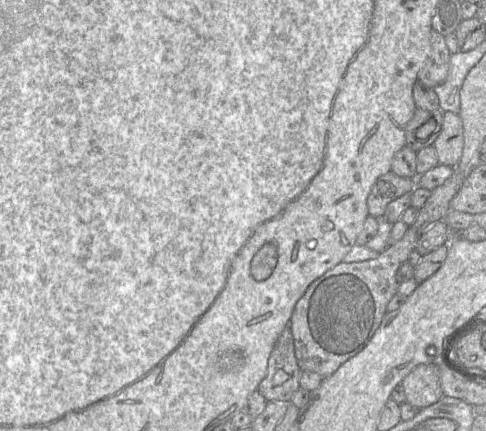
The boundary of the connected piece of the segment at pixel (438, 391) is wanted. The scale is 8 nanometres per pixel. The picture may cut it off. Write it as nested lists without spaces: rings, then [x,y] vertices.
[[[436,363],[417,365],[400,385],[405,393],[406,403],[418,409],[430,406],[444,396]]]

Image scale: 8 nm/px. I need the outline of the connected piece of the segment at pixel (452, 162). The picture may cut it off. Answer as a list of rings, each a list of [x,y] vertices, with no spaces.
[[[444,112],[441,131],[433,144],[438,163],[455,167],[461,159],[463,146],[464,132],[460,116]]]

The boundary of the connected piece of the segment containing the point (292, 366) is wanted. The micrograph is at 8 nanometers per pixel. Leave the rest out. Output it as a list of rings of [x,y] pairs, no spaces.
[[[288,326],[282,331],[269,356],[266,376],[257,391],[267,402],[289,403],[293,394],[300,388],[300,372],[293,336]]]

